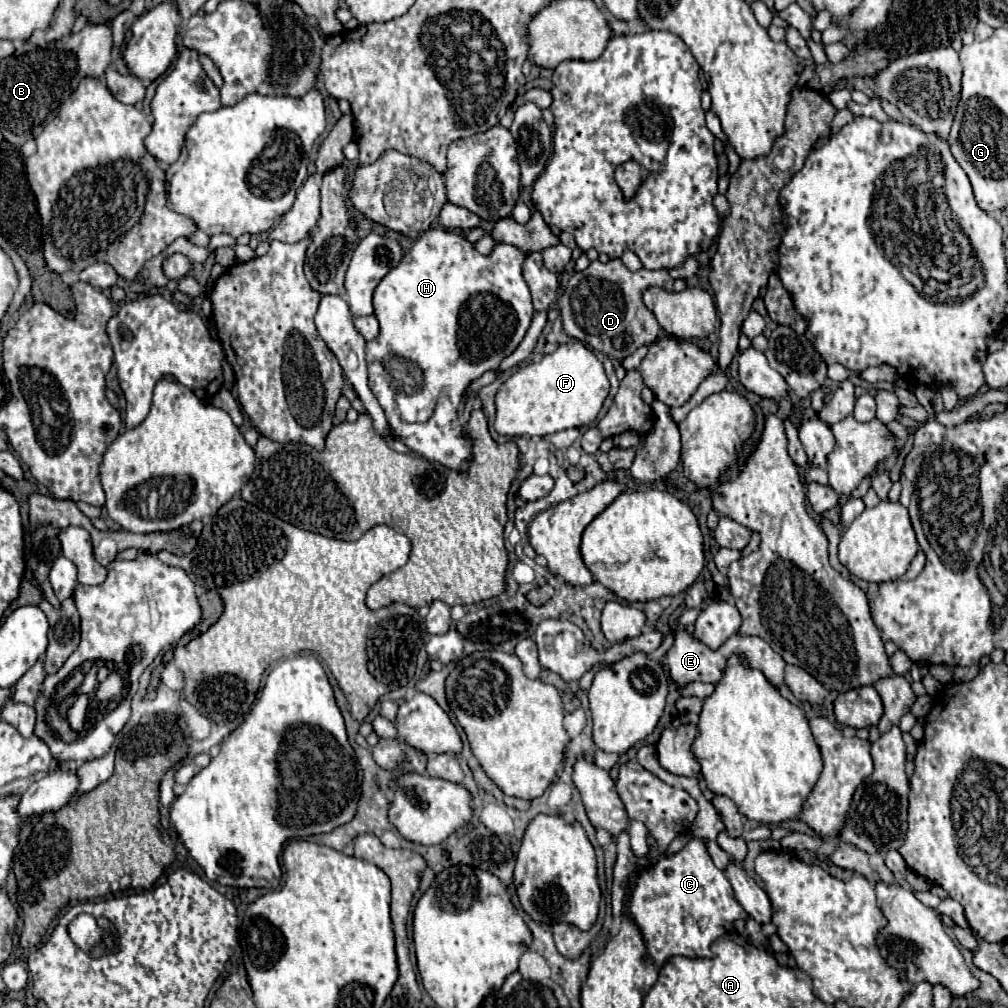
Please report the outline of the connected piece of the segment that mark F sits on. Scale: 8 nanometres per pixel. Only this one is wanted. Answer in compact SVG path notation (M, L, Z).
M581 342L563 344L553 354L543 356L539 362L531 362L519 368L511 378L503 382L495 398L495 406L497 406L495 432L501 436L523 436L523 434L547 436L547 434L555 434L567 428L585 428L591 422L595 422L607 394L609 394L609 380L597 356Z

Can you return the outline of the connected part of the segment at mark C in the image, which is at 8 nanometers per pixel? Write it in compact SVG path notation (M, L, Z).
M691 838L687 846L671 856L665 856L651 868L639 872L635 886L631 894L627 896L625 902L625 914L635 922L639 928L643 942L645 942L645 956L653 960L657 968L661 968L669 958L673 956L685 956L685 958L711 958L711 942L723 934L727 934L733 928L733 922L739 918L745 918L747 912L743 906L735 900L733 888L725 874L713 864L709 852L707 852L707 842L701 838Z

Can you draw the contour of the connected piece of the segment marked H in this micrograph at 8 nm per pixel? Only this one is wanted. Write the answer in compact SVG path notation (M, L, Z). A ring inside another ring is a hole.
M443 228L427 230L419 238L401 264L379 282L373 294L381 332L375 340L367 342L369 388L385 410L393 434L413 454L427 462L439 462L453 472L463 472L461 464L473 458L473 440L467 436L457 414L463 392L485 372L499 370L501 360L519 346L533 318L531 294L523 280L525 256L509 244L497 244L489 256L483 256L463 234Z

